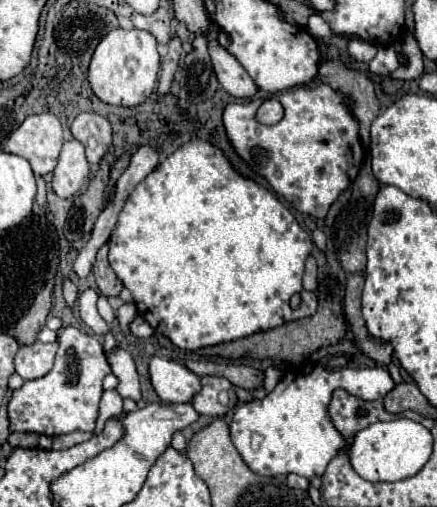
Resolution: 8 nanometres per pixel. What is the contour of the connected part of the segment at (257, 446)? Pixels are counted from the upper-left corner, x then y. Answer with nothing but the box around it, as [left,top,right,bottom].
[231,365,395,479]

